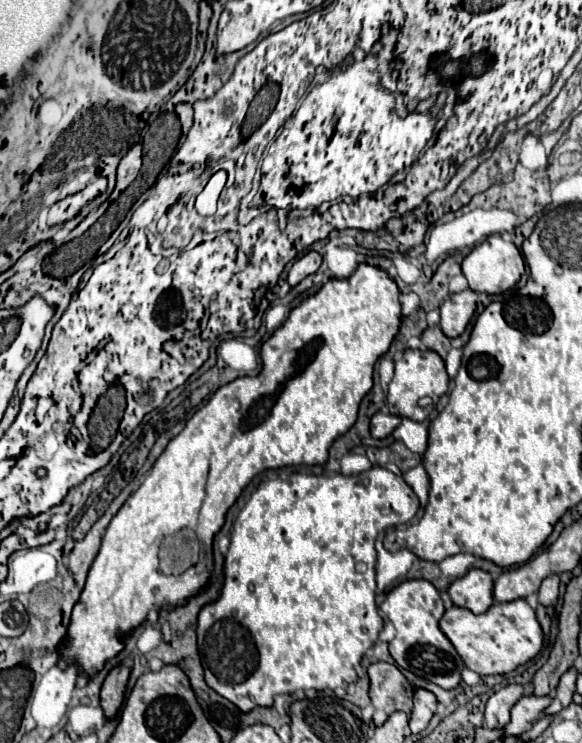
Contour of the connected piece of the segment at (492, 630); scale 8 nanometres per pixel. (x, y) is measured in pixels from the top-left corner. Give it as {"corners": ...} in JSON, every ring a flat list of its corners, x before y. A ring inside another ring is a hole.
{"corners":[[514,600,506,604,494,602,484,614,472,614,466,608,454,606,440,618,440,630,452,642,466,668,478,672,480,676,512,672,532,660,542,648,542,628,526,600]]}

